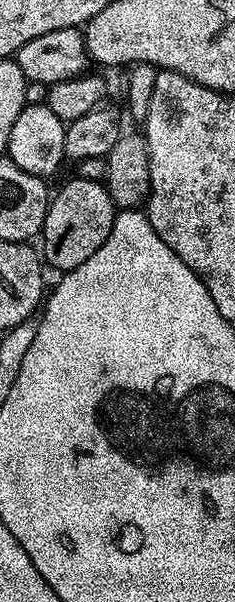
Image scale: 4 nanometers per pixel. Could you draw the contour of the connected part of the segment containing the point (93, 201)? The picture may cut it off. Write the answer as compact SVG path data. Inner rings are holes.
M79 175L73 177L73 181L66 182L57 193L55 190L51 194L44 220L42 257L49 266L52 264L54 268L60 269L59 271L77 269L79 265L86 263L86 259L90 259L90 255L94 255L94 251L98 251L98 247L102 247L102 243L106 243L106 235L110 235L110 227L118 212L112 196L101 182L91 181Z

